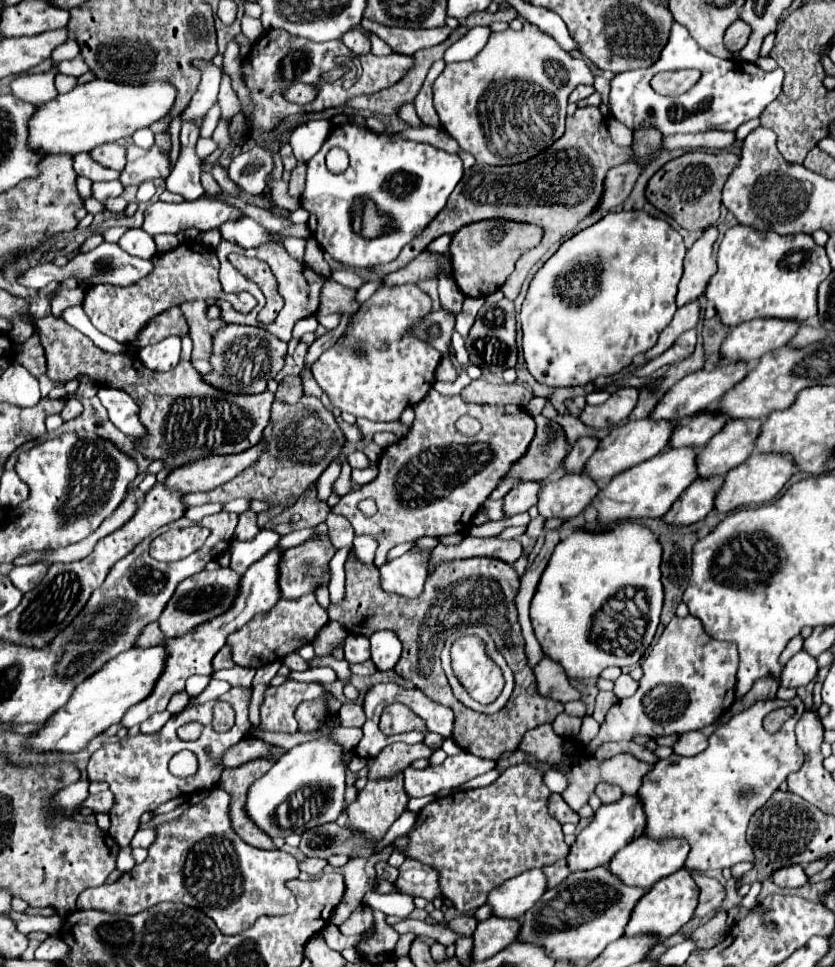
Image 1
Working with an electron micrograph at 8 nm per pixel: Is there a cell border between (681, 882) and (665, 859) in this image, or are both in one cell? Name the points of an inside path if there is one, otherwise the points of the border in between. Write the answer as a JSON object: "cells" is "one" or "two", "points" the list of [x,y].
{"cells":"two","points":[[646,891],[651,890],[651,888],[653,888],[653,886],[657,882],[660,882],[663,878],[669,877],[671,874],[677,873],[685,867]]}

